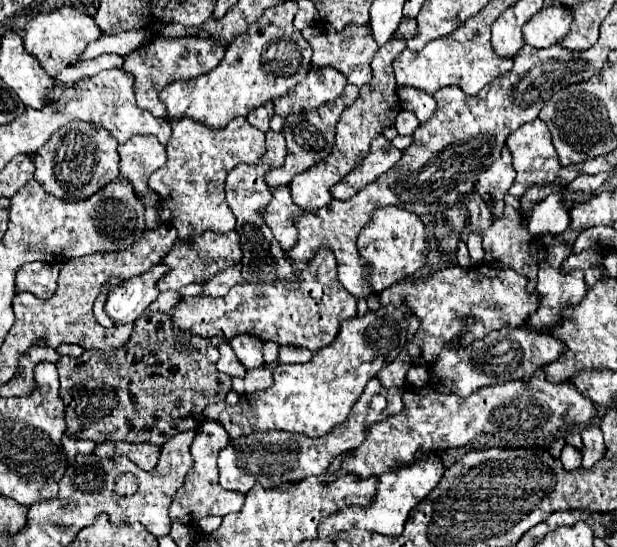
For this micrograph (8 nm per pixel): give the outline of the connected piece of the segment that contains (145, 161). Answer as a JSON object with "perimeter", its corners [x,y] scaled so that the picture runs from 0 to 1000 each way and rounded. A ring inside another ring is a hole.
{"perimeter":[[[216,249],[203,263],[196,263],[190,278],[196,285],[196,322],[216,336],[235,377],[245,377],[258,388],[261,406],[277,406],[277,388],[264,377],[261,358],[238,336],[241,322],[271,296],[267,267],[251,249]]]}

